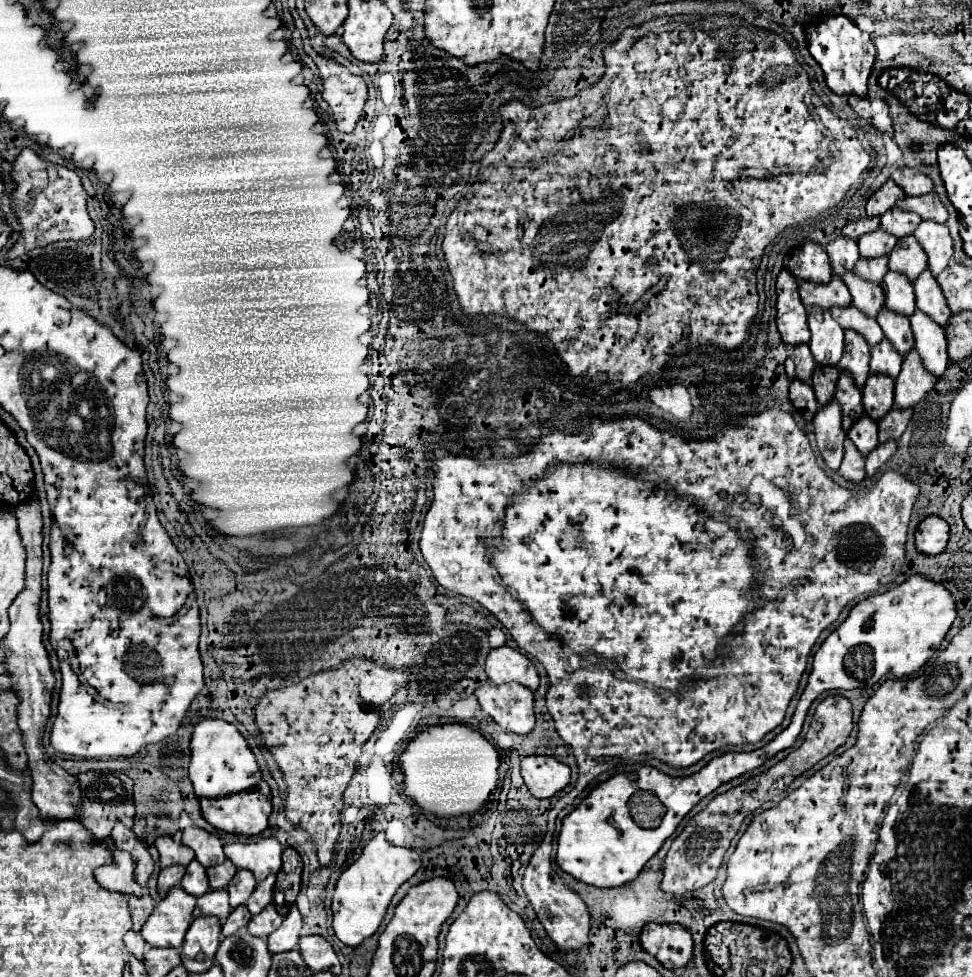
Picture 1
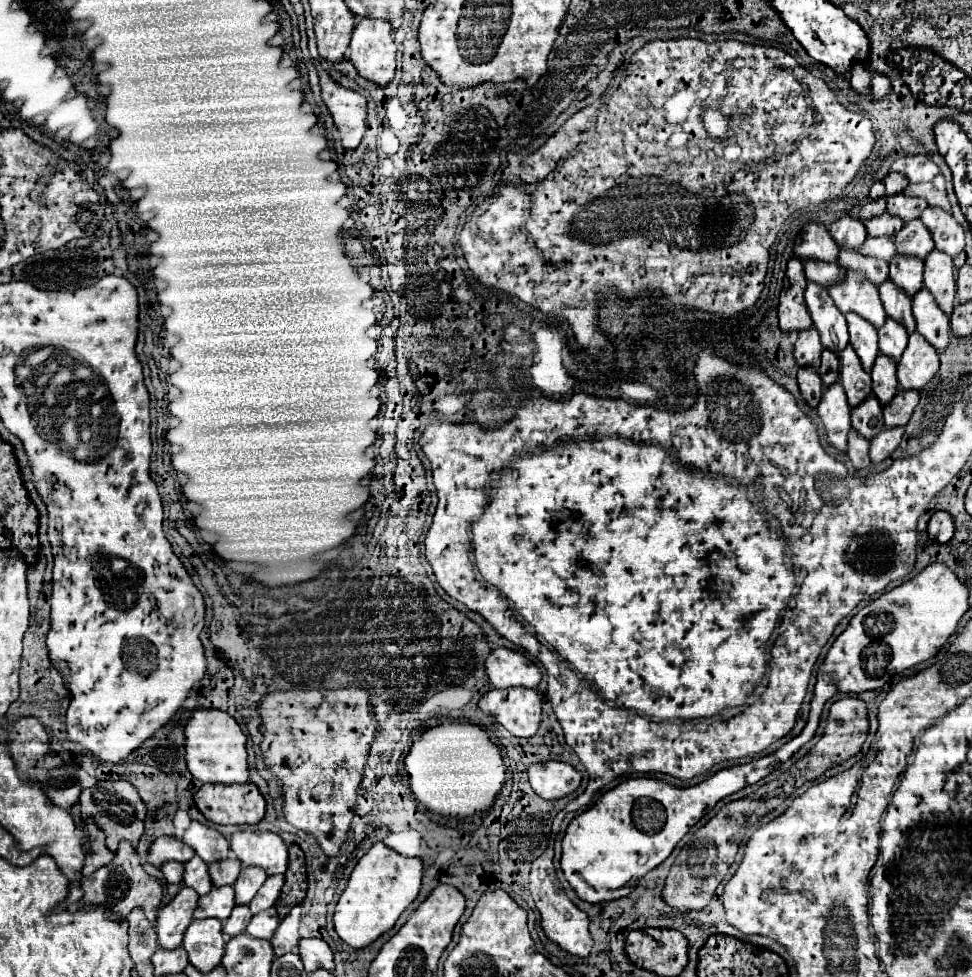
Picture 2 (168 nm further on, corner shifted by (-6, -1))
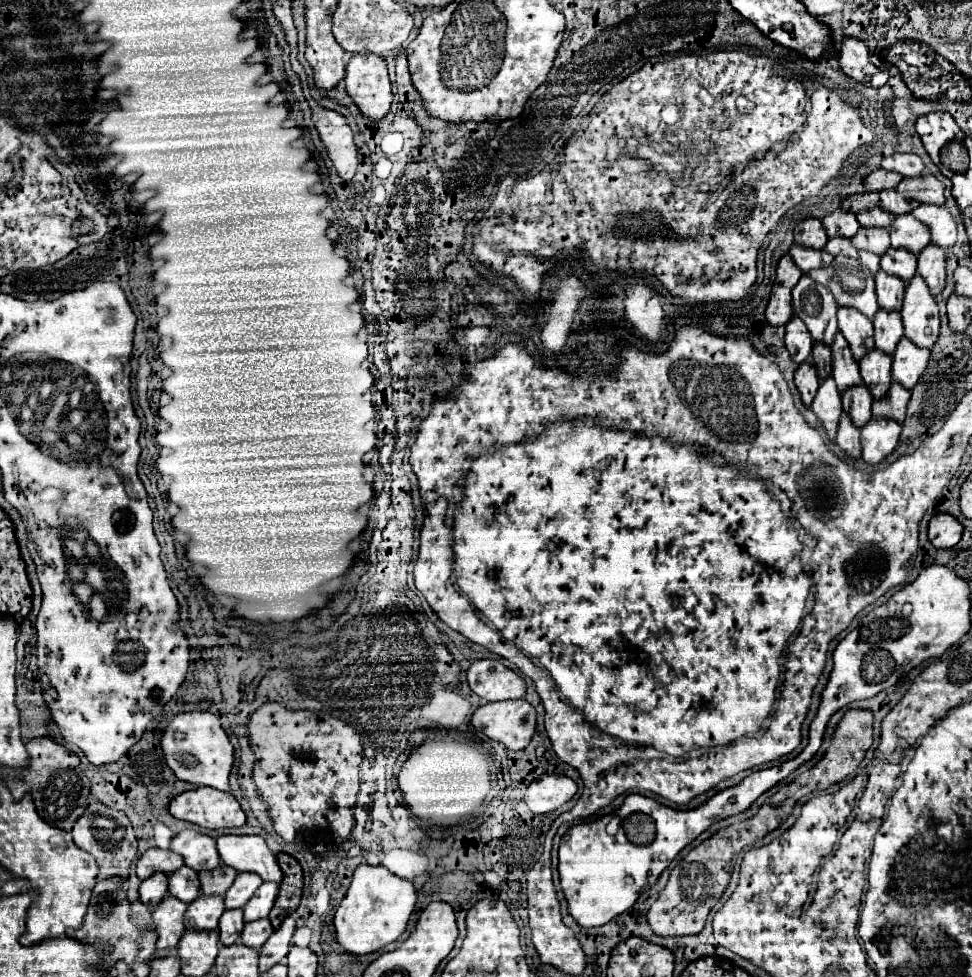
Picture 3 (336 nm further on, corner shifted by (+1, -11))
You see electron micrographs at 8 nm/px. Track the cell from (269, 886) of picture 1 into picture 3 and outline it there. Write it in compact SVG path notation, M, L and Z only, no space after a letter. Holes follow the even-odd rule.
M263 882L259 886L259 890L253 894L251 902L247 902L247 906L243 908L245 922L265 918L271 912L271 908L273 908L277 892L279 892L279 884L277 882Z

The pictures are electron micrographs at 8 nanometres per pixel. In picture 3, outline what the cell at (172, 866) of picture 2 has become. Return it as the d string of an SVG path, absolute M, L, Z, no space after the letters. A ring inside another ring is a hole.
M155 874L147 880L141 882L139 886L139 900L147 906L147 908L155 908L159 906L159 902L167 896L167 876L165 874Z

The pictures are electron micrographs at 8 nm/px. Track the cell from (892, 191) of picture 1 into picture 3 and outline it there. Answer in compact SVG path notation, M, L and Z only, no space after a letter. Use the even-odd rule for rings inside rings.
M879 168L879 170L871 172L871 174L867 174L867 178L863 180L863 186L865 186L867 190L893 188L893 186L897 186L897 184L901 182L901 178L903 178L903 176L897 174L897 172L887 172L887 170Z

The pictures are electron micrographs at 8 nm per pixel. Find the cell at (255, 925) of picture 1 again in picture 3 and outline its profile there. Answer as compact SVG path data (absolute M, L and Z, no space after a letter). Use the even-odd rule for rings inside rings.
M261 918L255 922L247 922L241 934L241 942L249 948L261 948L263 942L273 934L273 926L269 918Z

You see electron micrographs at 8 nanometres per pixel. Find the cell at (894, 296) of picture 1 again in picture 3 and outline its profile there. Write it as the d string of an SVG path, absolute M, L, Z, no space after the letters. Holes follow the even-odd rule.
M889 248L881 256L881 268L887 274L895 274L895 276L903 278L905 282L909 282L915 276L915 272L917 272L917 256L909 254L909 250Z

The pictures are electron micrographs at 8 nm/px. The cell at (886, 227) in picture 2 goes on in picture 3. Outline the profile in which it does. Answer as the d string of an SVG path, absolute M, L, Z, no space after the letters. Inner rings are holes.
M877 206L875 210L865 210L857 214L857 220L861 226L879 226L879 228L889 228L891 222L895 220L893 214L887 214L881 206Z

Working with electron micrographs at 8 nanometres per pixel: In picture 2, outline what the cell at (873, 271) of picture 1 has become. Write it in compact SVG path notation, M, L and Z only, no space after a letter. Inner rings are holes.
M880 236L880 238L866 238L866 242L862 244L860 252L864 256L870 256L870 258L878 258L878 260L886 260L890 262L896 252L894 252L894 240L888 238L888 236Z

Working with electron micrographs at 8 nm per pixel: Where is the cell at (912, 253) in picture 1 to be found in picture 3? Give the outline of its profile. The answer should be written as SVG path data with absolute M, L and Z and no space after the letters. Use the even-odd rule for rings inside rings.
M913 214L895 216L895 222L889 228L891 246L893 248L907 248L913 254L919 254L929 242L931 234L923 222L913 218Z

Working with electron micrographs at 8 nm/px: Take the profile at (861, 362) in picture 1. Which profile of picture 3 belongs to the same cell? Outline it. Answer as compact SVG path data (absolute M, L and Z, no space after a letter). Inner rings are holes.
M839 308L837 318L839 318L839 330L847 338L851 352L857 360L861 360L867 352L875 348L871 320L865 314L859 314L859 310L851 308Z

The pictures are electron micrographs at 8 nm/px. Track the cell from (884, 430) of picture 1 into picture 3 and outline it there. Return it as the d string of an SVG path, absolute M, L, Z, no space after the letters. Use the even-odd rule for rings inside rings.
M893 382L889 392L881 400L873 402L873 416L885 416L903 422L909 398L911 398L911 390L903 390L899 382Z

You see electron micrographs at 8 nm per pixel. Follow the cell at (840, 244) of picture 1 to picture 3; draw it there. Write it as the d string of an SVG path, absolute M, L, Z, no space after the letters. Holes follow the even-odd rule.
M835 210L835 212L829 212L825 218L823 218L823 226L827 230L827 236L835 236L835 234L841 234L845 238L851 238L861 226L855 218L855 212L851 210Z

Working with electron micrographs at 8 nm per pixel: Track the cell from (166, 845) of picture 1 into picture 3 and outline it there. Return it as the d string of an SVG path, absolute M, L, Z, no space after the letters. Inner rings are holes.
M149 848L137 862L137 876L139 880L147 880L149 876L163 872L163 874L171 874L177 868L183 866L183 858L179 858L179 854L171 852L171 850L161 850L161 848Z

